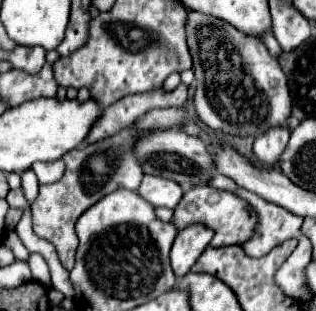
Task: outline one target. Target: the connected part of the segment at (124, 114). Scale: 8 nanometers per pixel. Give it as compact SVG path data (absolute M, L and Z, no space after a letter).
M179 83L179 87L171 93L165 93L163 89L155 89L143 95L127 95L125 99L103 109L103 115L93 125L85 141L95 143L99 139L115 135L117 131L131 127L133 121L141 119L141 115L145 115L147 111L155 107L179 107L185 103L185 99L187 99L187 87L183 83Z

